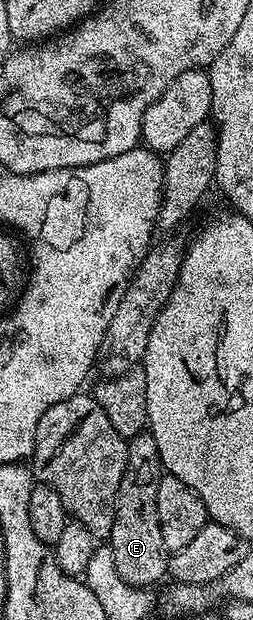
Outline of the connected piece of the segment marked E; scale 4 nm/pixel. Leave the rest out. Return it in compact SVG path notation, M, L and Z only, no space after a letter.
M151 433L135 435L134 438L127 440L127 444L126 469L118 485L112 531L106 539L112 549L118 577L122 577L126 585L152 589L160 578L168 575L170 558L170 553L162 541L162 525L158 525L156 502L158 485L162 478L160 454Z

